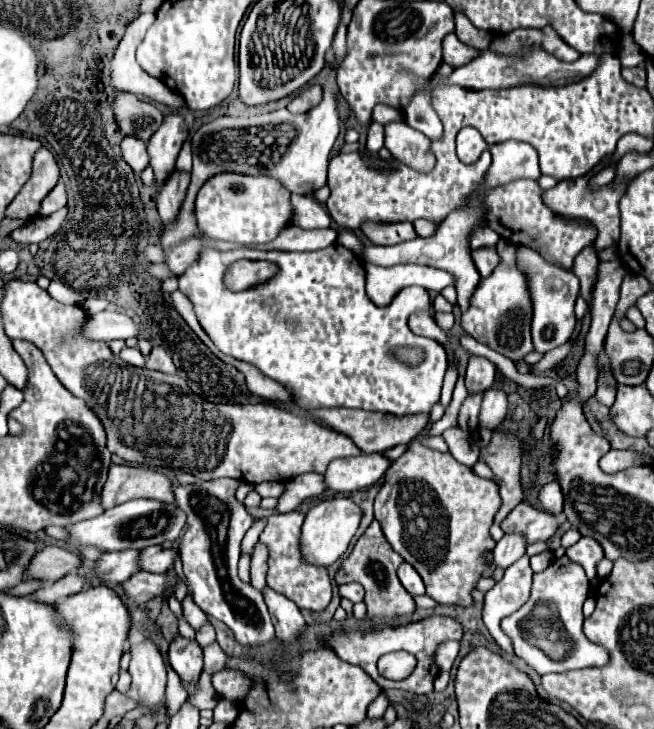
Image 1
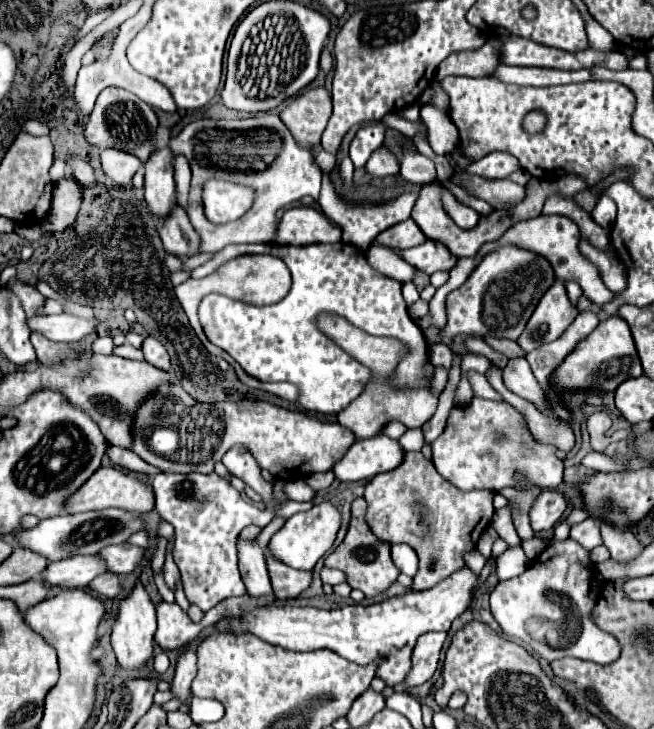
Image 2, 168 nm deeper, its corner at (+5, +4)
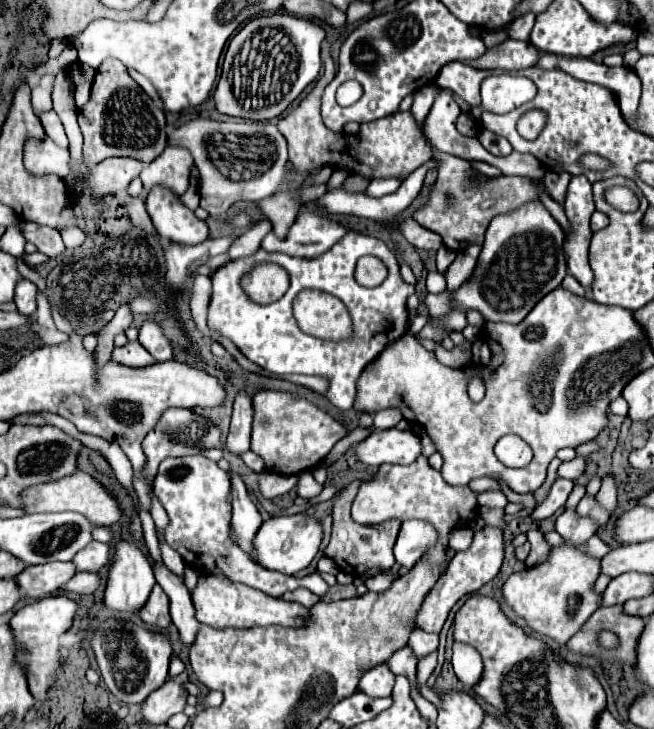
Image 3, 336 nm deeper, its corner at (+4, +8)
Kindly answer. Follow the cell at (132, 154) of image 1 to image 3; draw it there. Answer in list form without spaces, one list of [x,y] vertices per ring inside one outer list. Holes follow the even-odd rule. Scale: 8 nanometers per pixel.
[[[106,158],[88,170],[92,194],[114,194],[118,190],[128,188],[132,178],[142,172],[144,164],[136,158]]]

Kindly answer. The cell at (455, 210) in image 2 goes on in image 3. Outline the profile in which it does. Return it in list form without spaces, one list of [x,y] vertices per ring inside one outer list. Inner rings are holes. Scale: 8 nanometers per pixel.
[[[376,178],[366,188],[366,194],[380,198],[380,196],[386,196],[386,194],[392,194],[394,190],[398,190],[400,184],[402,184],[402,178]]]

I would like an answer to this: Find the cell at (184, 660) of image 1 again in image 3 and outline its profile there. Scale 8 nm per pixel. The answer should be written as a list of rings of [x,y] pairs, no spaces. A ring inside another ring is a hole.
[[[158,584],[154,586],[144,610],[140,610],[140,618],[142,618],[142,622],[146,626],[150,626],[156,632],[162,632],[172,624],[170,600],[168,600],[168,596],[164,594],[164,590]]]

